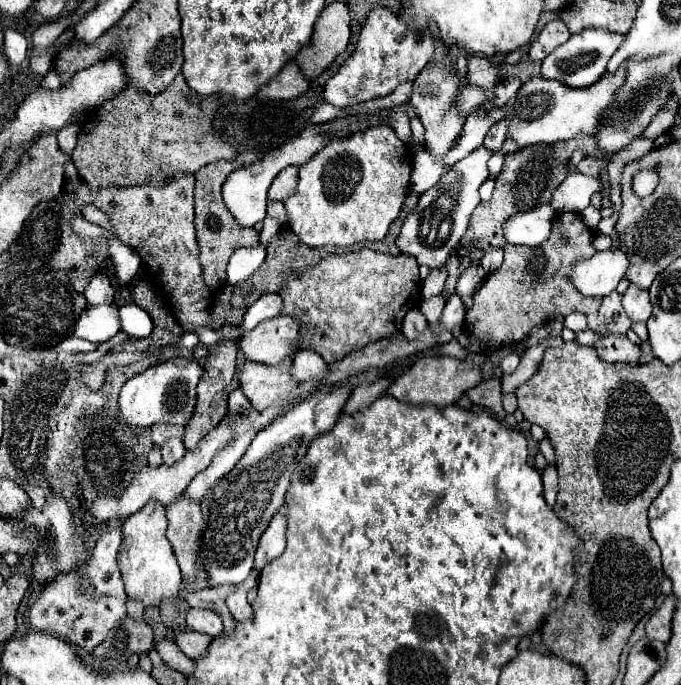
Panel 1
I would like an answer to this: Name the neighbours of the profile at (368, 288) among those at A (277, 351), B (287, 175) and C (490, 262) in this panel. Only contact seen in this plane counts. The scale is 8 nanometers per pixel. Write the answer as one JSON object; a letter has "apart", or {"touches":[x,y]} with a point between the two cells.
{"A":{"touches":[299,327]},"B":"apart","C":"apart"}

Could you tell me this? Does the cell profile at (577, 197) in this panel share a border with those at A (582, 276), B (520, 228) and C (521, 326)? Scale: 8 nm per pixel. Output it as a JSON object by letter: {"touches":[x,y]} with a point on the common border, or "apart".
{"A":"apart","B":{"touches":[553,208]},"C":{"touches":[568,212]}}

